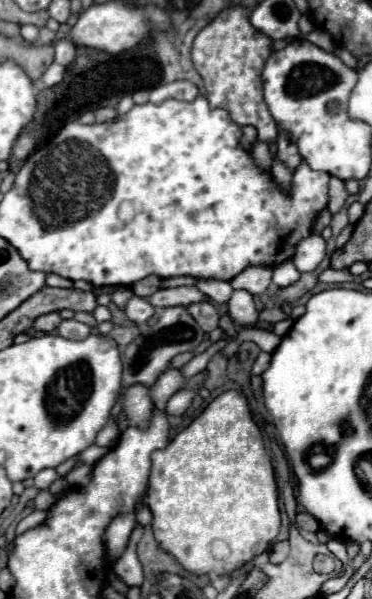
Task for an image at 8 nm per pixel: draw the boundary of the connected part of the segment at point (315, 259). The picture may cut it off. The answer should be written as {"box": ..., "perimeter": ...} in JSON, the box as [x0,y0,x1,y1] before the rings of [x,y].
{"box":[291,233,325,273],"perimeter":[[[311,233],[303,241],[299,241],[291,261],[301,273],[305,273],[305,271],[317,269],[317,265],[323,261],[323,257],[325,257],[325,239],[317,233]]]}

